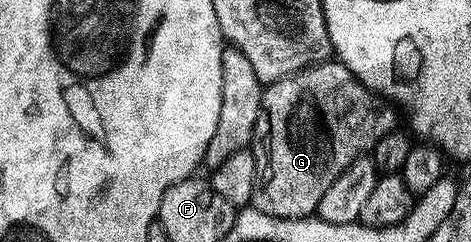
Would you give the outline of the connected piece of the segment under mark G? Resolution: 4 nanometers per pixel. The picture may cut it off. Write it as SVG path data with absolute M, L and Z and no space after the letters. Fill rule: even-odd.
M338 60L315 62L296 74L267 83L260 96L260 115L254 128L252 155L256 157L256 187L251 205L275 218L307 218L316 214L318 200L354 160L365 157L390 131L397 129L397 107L372 93Z

